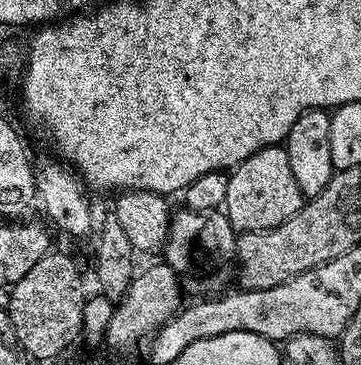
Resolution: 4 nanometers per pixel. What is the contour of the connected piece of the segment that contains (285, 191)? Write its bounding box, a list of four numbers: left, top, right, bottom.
[224,147,304,234]

